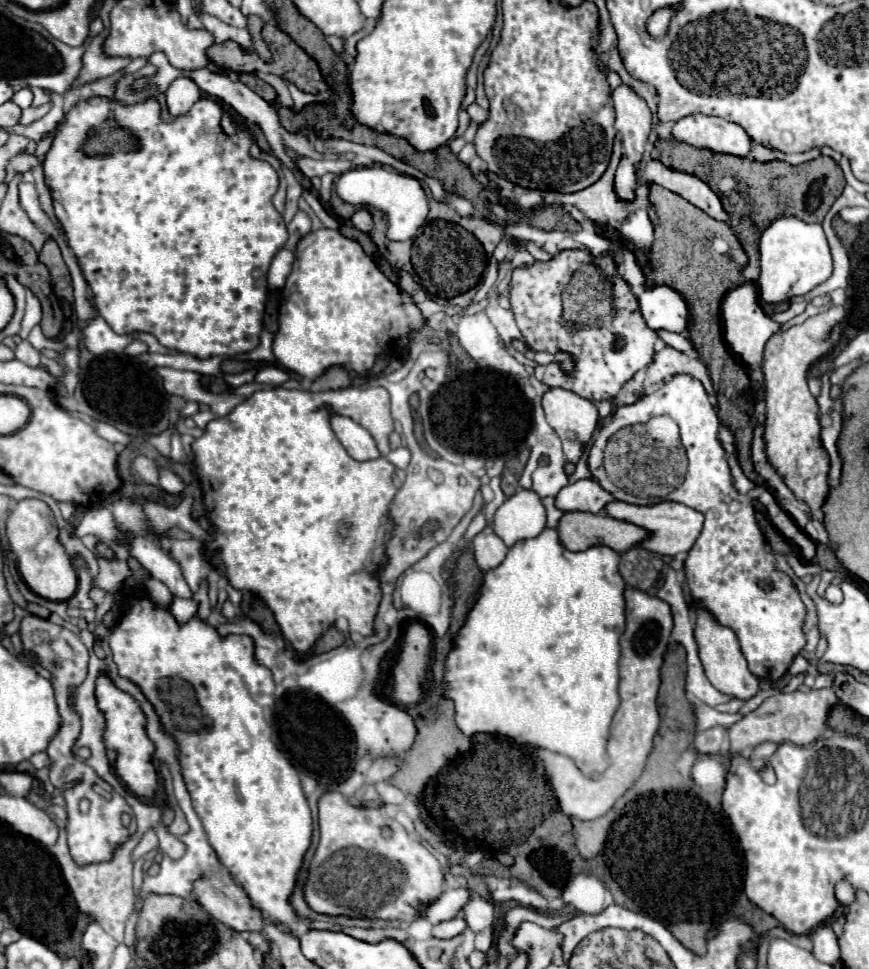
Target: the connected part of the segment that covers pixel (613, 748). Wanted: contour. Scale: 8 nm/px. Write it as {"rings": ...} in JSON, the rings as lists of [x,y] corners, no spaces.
{"rings":[[[626,589],[626,631],[620,639],[620,707],[614,715],[608,739],[608,757],[610,767],[606,769],[602,779],[588,779],[578,771],[572,759],[556,755],[552,751],[536,749],[538,759],[544,765],[546,775],[556,791],[560,811],[578,819],[598,819],[608,813],[616,799],[622,797],[628,787],[640,777],[644,763],[652,751],[652,739],[658,731],[658,707],[656,695],[660,685],[660,665],[668,645],[668,637],[672,631],[672,613],[670,607],[652,595],[644,595],[644,591]]]}

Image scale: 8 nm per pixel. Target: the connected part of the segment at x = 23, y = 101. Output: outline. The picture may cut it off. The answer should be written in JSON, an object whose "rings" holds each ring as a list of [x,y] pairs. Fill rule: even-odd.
{"rings":[[[20,89],[20,91],[16,91],[14,97],[12,97],[12,101],[14,101],[20,109],[30,107],[30,105],[32,105],[32,93],[30,93],[30,89]]]}

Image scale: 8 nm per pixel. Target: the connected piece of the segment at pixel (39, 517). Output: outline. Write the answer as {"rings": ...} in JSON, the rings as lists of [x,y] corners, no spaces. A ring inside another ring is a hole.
{"rings":[[[24,499],[16,503],[16,509],[8,517],[6,525],[12,553],[18,557],[18,569],[26,585],[40,597],[50,601],[68,601],[76,591],[76,571],[64,547],[58,543],[58,527],[52,511],[44,501]]]}

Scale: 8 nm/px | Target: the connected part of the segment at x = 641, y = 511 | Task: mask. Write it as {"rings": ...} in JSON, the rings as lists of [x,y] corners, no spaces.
{"rings":[[[612,501],[604,507],[604,513],[612,519],[620,519],[620,521],[646,529],[648,537],[640,543],[640,547],[644,547],[656,555],[668,555],[668,557],[690,551],[692,543],[698,539],[702,525],[704,525],[704,515],[682,503],[658,503],[652,507],[638,507],[638,505],[630,505],[630,503],[622,503],[622,501]]]}

